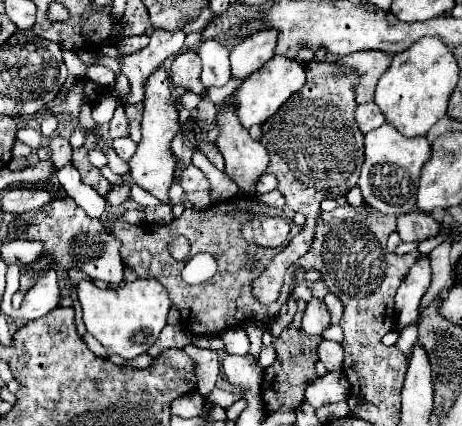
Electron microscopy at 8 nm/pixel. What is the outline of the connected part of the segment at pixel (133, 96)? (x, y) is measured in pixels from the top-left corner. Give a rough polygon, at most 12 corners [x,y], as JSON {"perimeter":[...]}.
{"perimeter":[[153,29],[151,43],[121,55],[131,83],[124,105],[143,101],[145,79],[177,55],[183,31]]}

